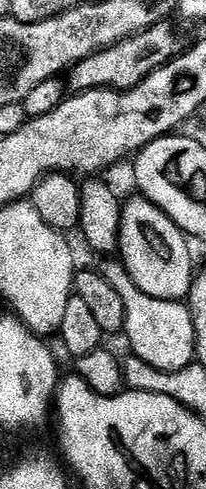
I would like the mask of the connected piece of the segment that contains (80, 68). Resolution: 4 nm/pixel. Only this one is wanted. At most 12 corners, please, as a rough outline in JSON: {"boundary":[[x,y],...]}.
{"boundary":[[169,21],[68,71],[71,91],[131,90],[180,53]]}

